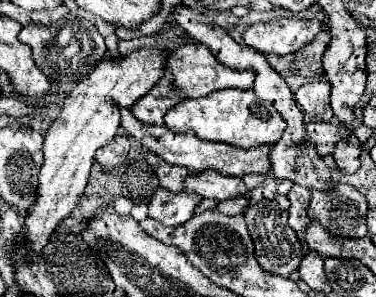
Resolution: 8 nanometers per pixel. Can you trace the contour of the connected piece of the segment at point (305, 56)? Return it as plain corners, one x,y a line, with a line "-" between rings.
324,30
322,34
318,34
318,38
314,38
314,42
310,42
308,46
304,46
302,50
294,52
294,54
286,54
286,56
276,56
276,54
268,54
268,62
270,66
280,72
284,78
286,76
304,76
304,78
324,78
324,66
322,66
322,56
326,52
330,44
330,30

